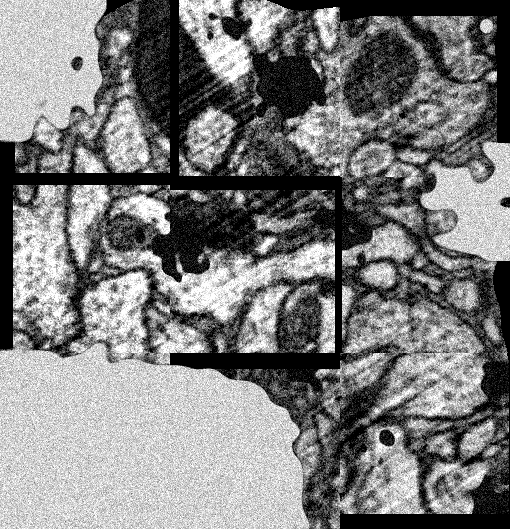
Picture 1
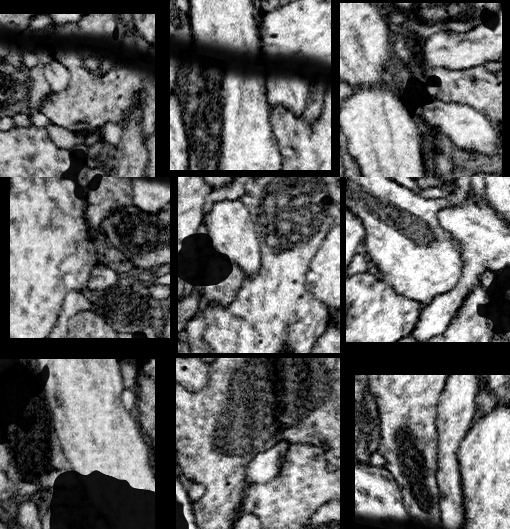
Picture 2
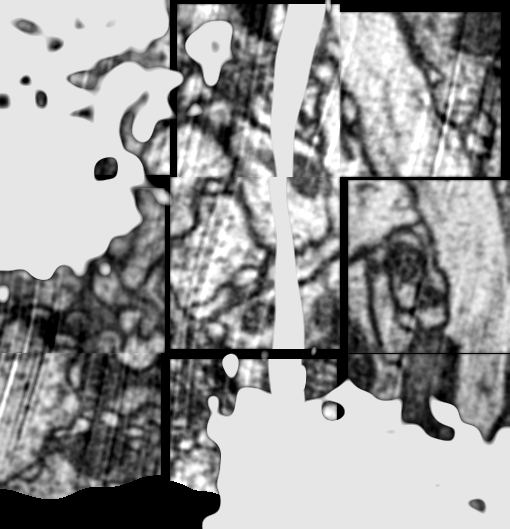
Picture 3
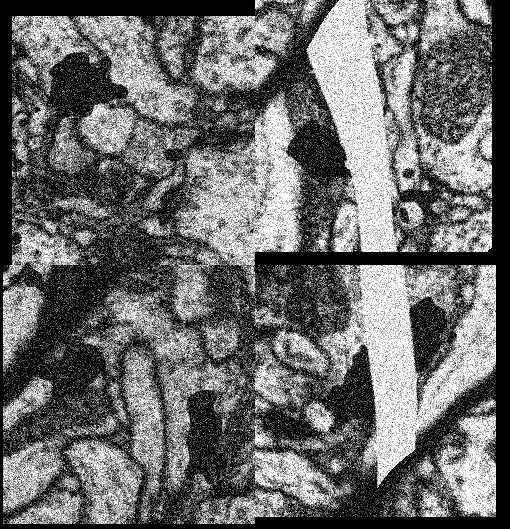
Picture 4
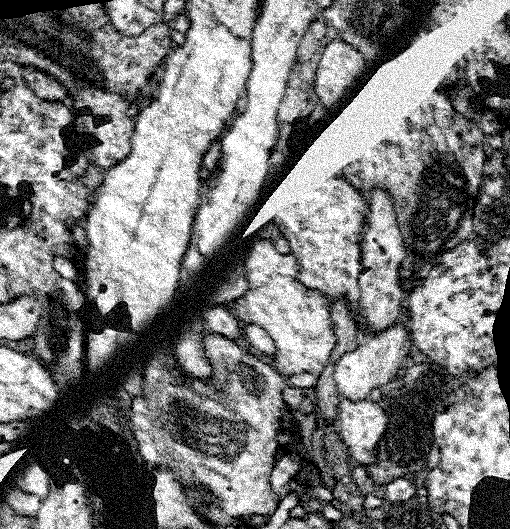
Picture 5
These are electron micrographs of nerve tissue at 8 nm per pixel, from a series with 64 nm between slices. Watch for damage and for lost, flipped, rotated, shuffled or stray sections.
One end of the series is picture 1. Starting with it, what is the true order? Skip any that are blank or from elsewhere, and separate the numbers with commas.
1, 4, 2, 3, 5

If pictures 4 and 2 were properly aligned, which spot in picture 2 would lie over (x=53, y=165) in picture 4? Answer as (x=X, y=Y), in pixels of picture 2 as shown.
(x=9, y=61)

